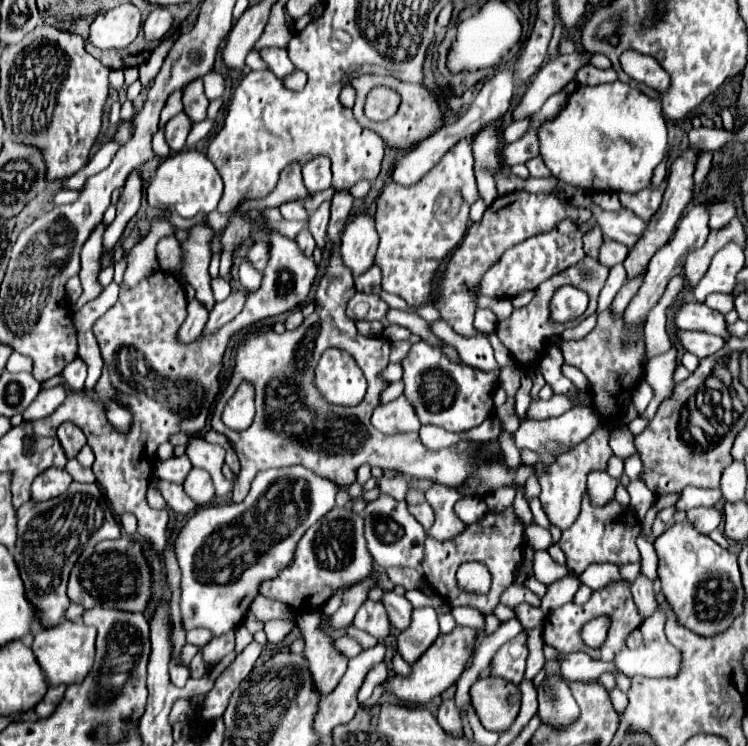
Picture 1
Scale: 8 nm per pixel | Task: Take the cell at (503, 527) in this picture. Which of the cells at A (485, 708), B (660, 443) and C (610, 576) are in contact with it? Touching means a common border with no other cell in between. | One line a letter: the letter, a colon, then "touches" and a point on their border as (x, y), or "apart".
A: apart
B: apart
C: apart

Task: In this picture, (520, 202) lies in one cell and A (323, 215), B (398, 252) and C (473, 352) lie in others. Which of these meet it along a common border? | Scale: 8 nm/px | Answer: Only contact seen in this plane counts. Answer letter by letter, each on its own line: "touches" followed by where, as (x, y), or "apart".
A: apart
B: touches (445, 260)
C: touches (455, 330)

